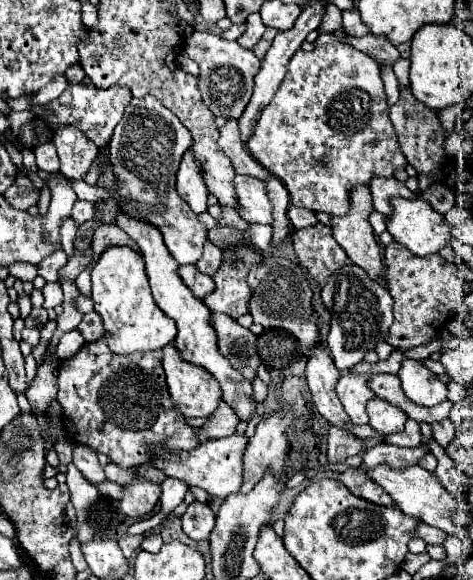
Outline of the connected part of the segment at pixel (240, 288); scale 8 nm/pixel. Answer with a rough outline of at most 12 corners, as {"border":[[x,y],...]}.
{"border":[[251,247],[225,249],[203,301],[237,319],[247,313],[245,277],[261,257]]}

